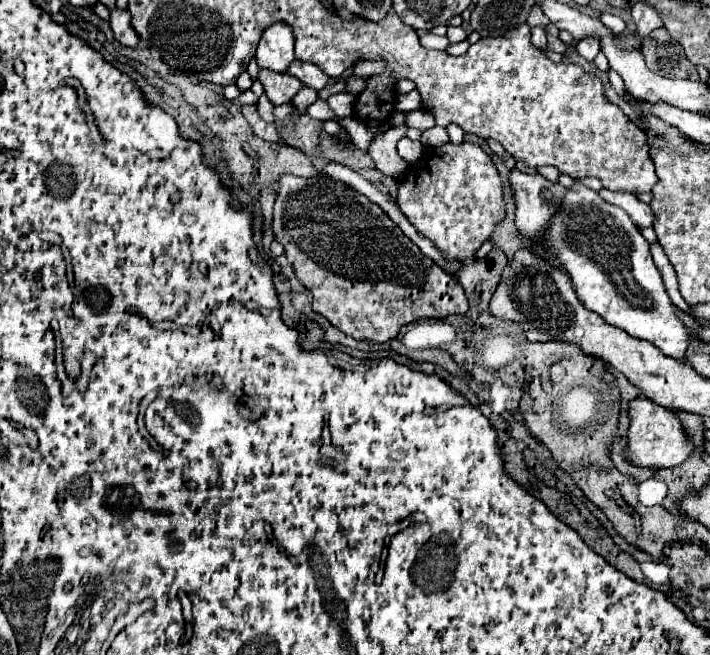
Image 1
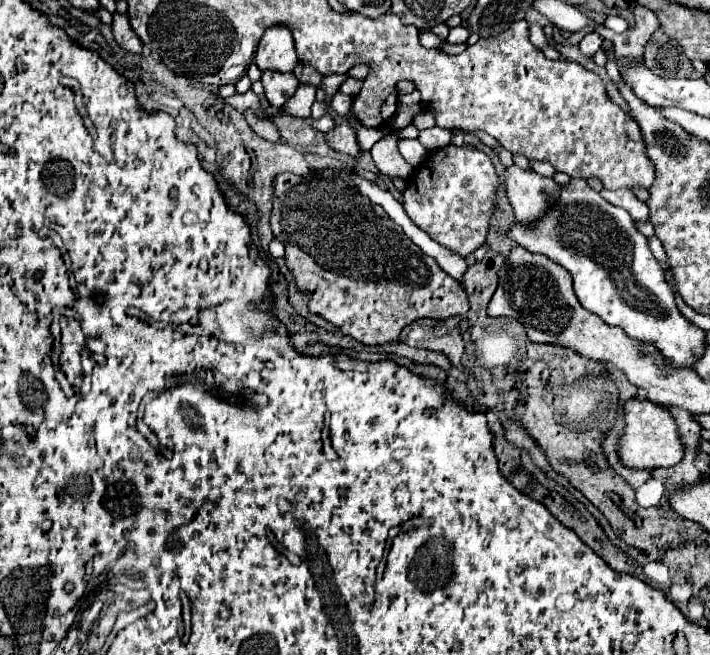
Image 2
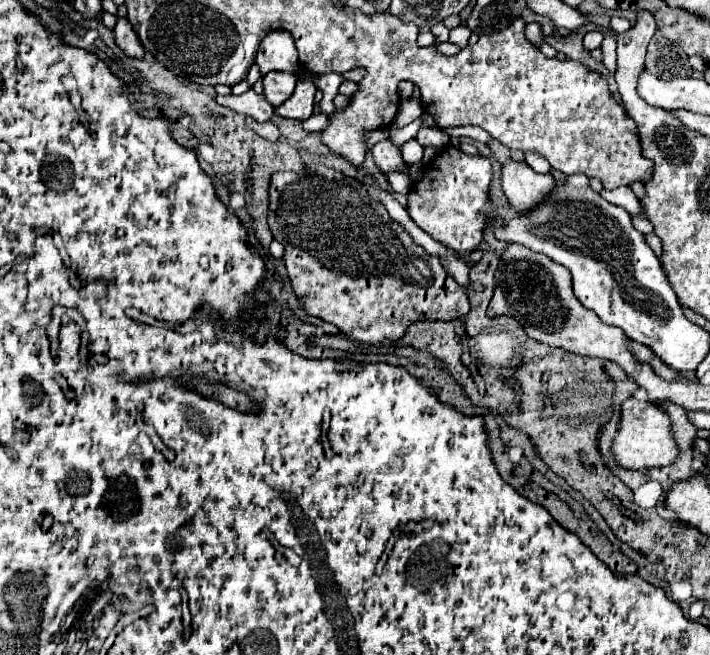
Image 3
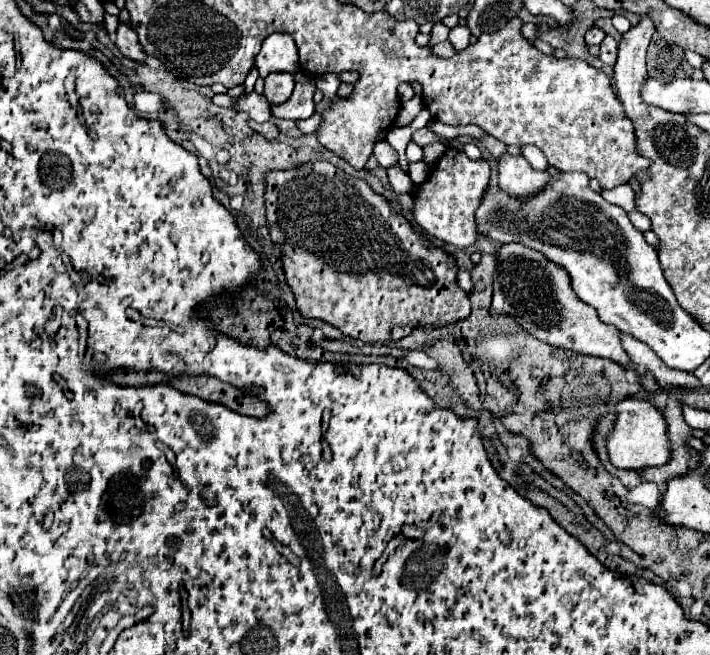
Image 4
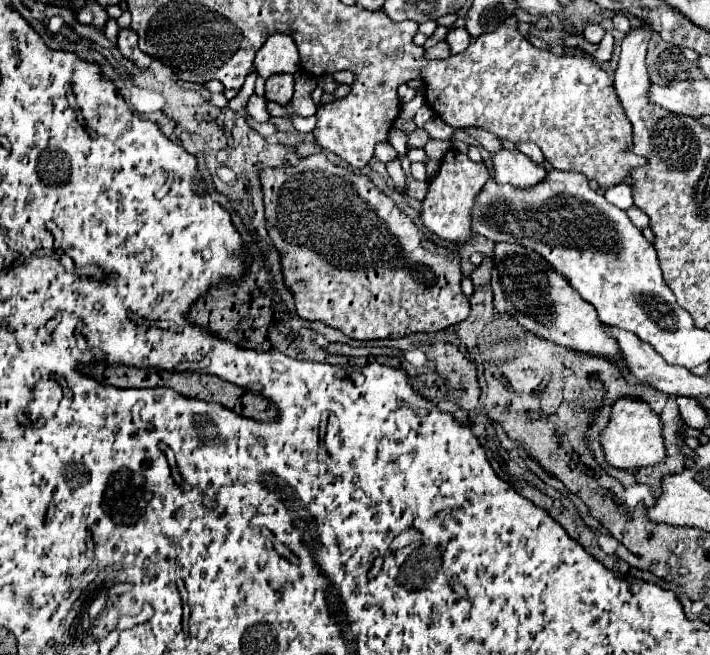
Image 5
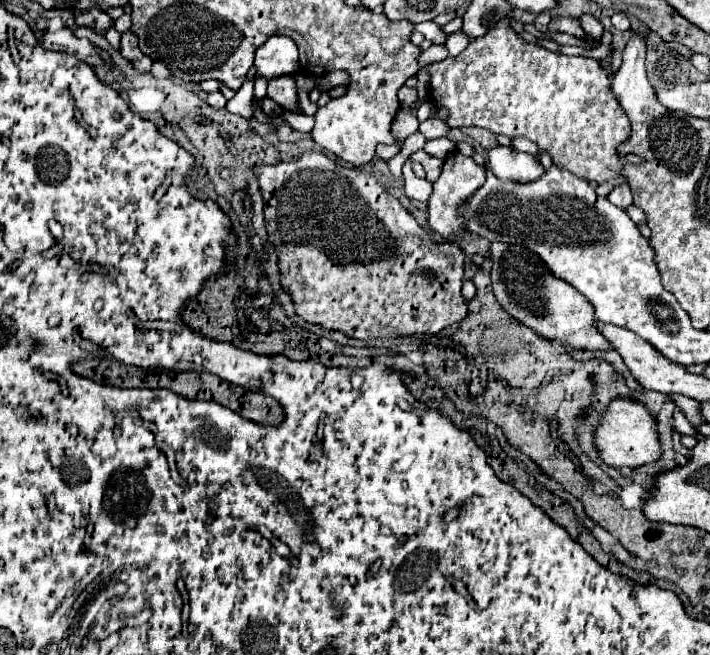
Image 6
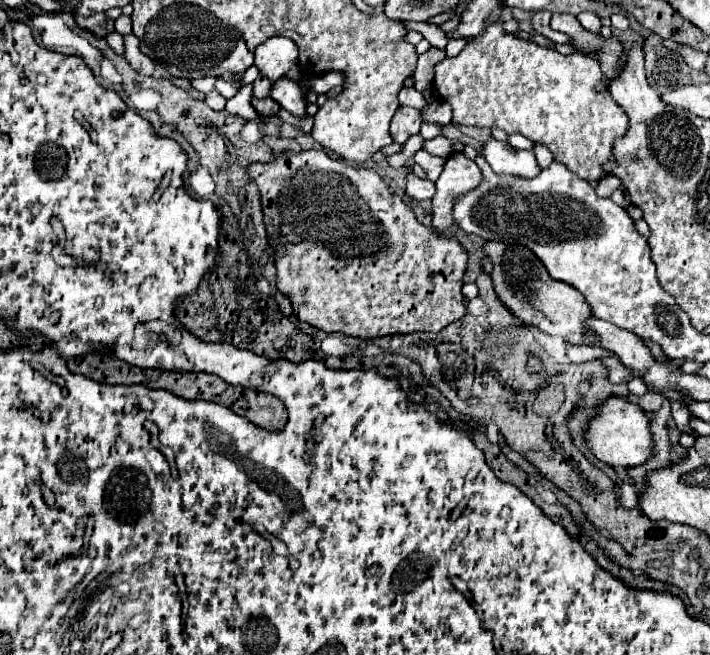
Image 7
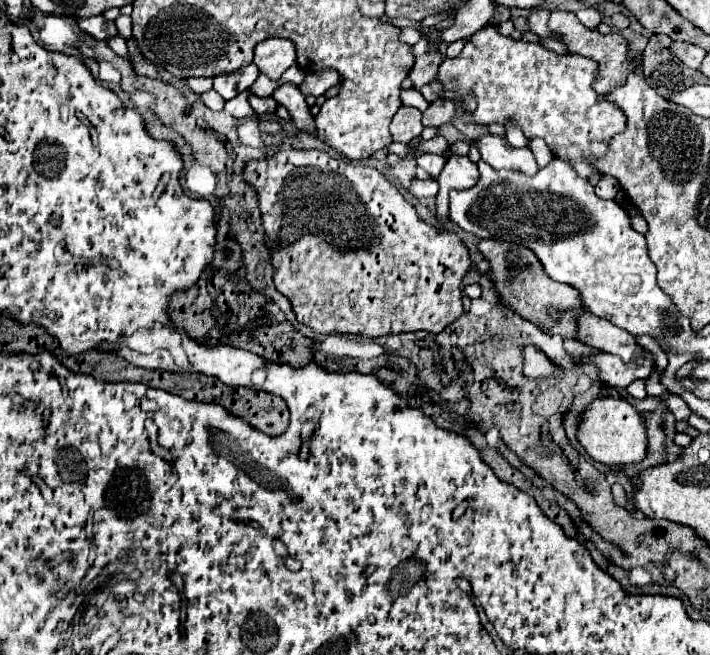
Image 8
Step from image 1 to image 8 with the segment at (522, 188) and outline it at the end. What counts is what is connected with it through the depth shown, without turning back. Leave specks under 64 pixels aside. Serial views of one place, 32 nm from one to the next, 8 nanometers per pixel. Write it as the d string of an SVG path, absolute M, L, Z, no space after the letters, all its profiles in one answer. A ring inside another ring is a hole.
M484 134L476 138L476 148L482 154L482 160L488 162L492 168L516 168L520 172L536 174L538 164L528 148L514 148L508 144L504 136L498 134Z

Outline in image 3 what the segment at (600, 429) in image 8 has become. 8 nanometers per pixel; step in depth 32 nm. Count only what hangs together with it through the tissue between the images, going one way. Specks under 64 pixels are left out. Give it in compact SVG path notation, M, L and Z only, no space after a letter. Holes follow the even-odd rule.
M634 396L624 400L620 404L620 426L612 440L612 456L618 466L630 468L630 470L670 466L678 456L678 448L674 444L672 428L666 412L656 404L638 400Z

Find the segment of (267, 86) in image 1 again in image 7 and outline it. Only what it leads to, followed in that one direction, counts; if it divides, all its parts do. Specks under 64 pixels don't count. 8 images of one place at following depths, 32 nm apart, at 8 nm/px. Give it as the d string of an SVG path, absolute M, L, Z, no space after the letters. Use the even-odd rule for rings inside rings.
M280 78L274 86L272 86L272 92L270 92L270 98L274 98L282 108L286 108L292 116L304 120L308 114L306 114L306 102L304 102L304 96L302 96L302 90L296 82L292 80L286 80L286 78Z

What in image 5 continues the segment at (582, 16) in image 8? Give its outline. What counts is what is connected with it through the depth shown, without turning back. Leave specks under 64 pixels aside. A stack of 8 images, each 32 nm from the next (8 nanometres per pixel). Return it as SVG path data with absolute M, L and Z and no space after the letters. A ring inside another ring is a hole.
M586 22L586 26L584 26L584 36L586 36L588 42L598 44L598 42L604 38L604 28L602 28L600 24L596 24L596 22Z

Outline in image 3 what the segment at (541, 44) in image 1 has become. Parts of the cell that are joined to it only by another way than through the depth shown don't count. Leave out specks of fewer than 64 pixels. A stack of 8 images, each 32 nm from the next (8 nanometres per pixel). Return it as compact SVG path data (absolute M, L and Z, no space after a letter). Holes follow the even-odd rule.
M528 23L525 28L525 36L535 46L544 42L544 37L539 23Z

